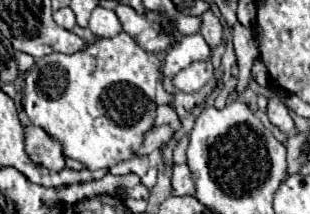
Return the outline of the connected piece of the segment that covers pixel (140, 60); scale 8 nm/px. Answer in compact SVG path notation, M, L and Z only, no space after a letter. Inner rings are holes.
M119 33L113 39L95 39L85 49L65 55L51 53L35 61L25 73L23 109L33 125L41 127L49 137L63 145L65 157L81 161L89 171L111 169L119 161L125 161L143 145L145 133L153 127L155 117L155 91L161 79L161 61L155 53L143 51L127 33Z

